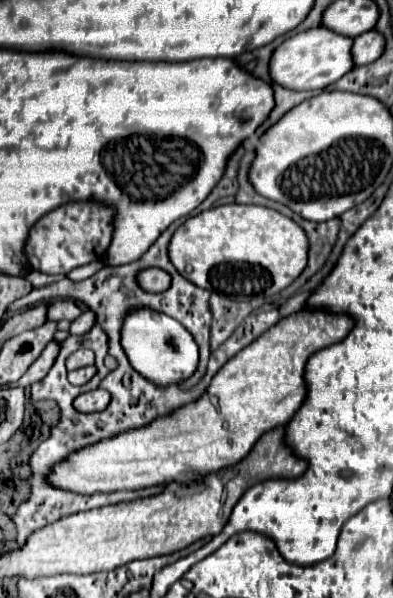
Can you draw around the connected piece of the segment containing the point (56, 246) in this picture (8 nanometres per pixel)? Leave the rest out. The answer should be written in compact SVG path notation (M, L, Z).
M100 201L64 203L34 223L24 243L28 267L46 275L66 275L72 269L104 257L114 233L114 209Z

